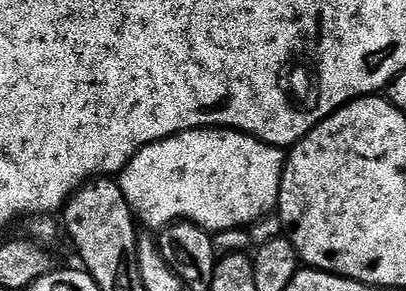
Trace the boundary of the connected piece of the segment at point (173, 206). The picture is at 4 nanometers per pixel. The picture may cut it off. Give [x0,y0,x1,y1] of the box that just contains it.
[117,128,284,234]

